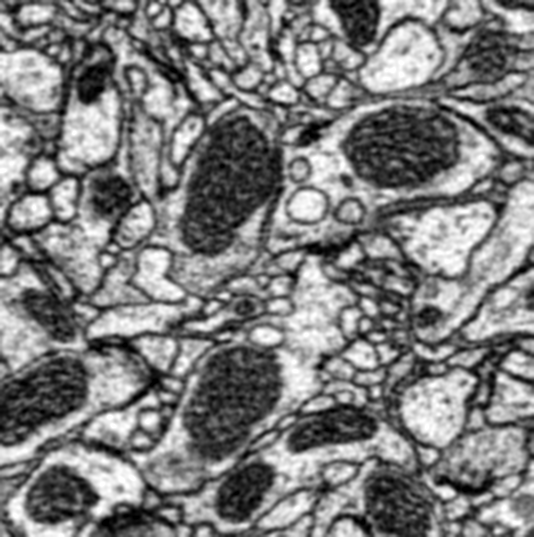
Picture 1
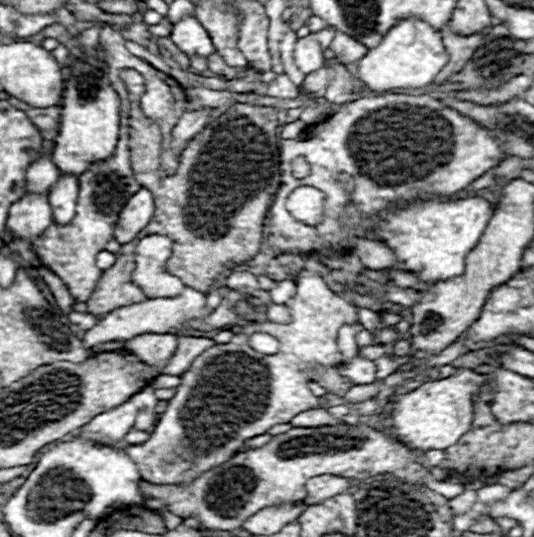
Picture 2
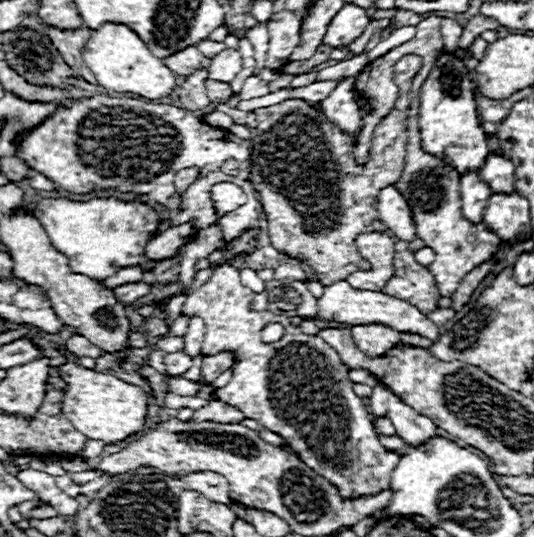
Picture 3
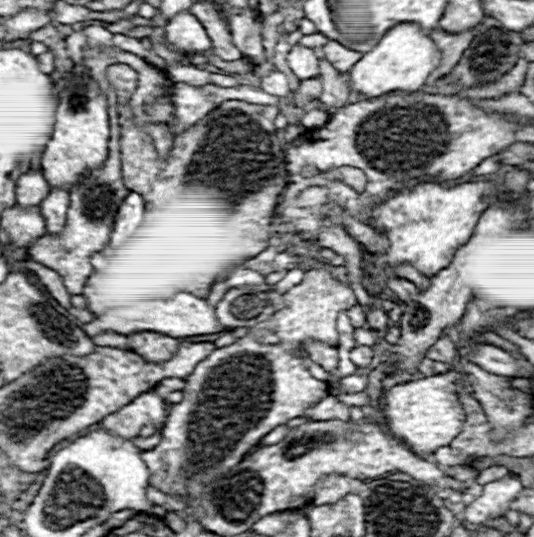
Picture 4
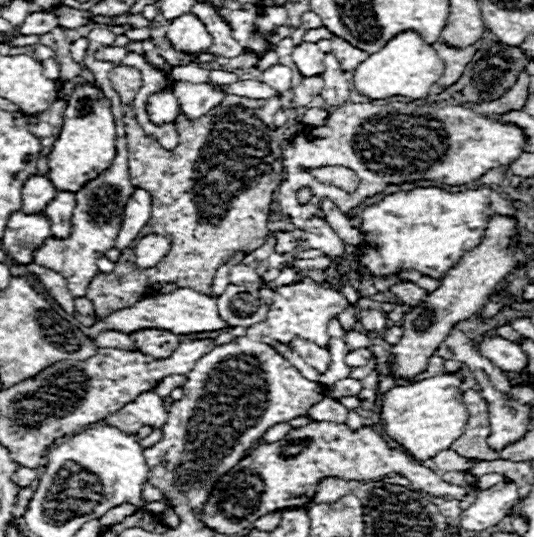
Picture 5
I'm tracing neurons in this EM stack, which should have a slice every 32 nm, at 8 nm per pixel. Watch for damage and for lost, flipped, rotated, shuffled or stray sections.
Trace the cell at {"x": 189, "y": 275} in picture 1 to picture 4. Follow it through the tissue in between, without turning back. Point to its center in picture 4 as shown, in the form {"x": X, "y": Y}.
{"x": 232, "y": 158}

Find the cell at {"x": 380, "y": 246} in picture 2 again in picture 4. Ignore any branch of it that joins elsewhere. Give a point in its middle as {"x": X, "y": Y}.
{"x": 364, "y": 234}

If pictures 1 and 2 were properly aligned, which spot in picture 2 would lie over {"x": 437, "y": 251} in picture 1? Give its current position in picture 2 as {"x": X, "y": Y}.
{"x": 434, "y": 253}

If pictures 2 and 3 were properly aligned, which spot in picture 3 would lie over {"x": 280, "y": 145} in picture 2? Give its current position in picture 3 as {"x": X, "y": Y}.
{"x": 250, "y": 145}

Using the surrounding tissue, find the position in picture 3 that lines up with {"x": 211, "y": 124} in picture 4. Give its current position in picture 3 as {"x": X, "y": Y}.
{"x": 317, "y": 122}

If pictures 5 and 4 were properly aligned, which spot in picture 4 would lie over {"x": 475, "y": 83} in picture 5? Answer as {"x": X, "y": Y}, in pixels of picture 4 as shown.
{"x": 473, "y": 70}

